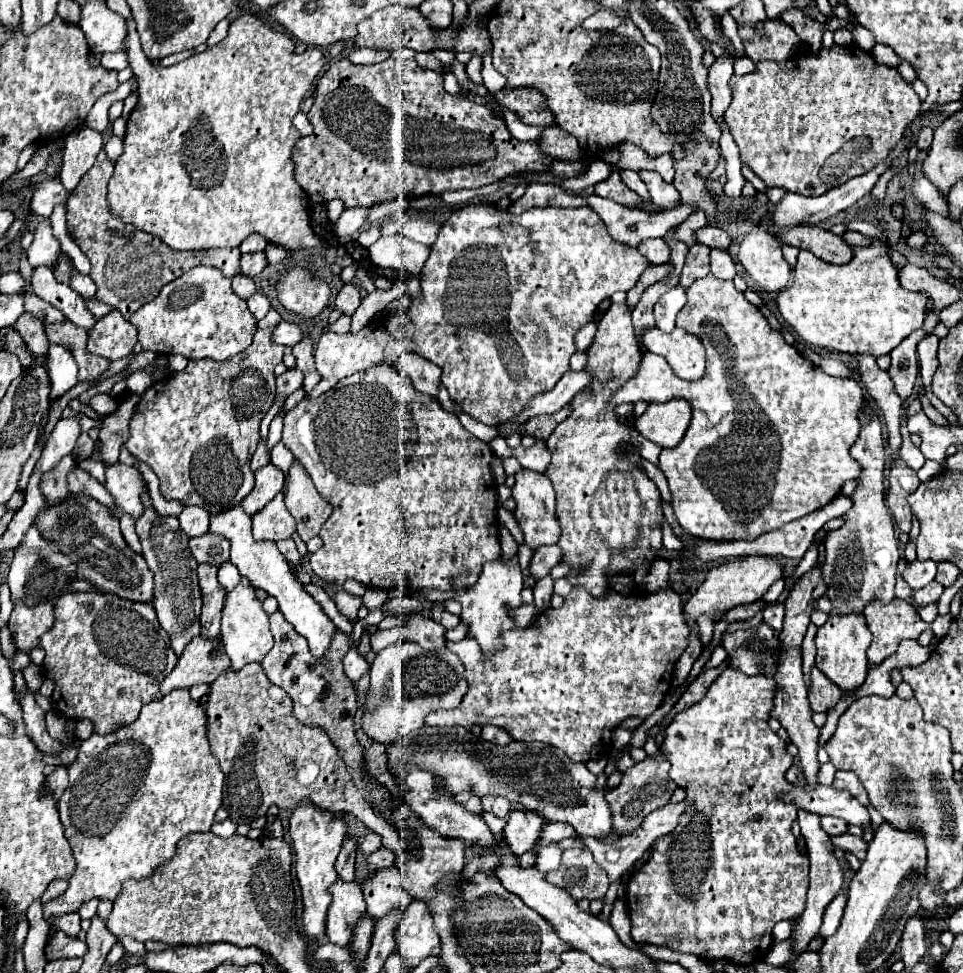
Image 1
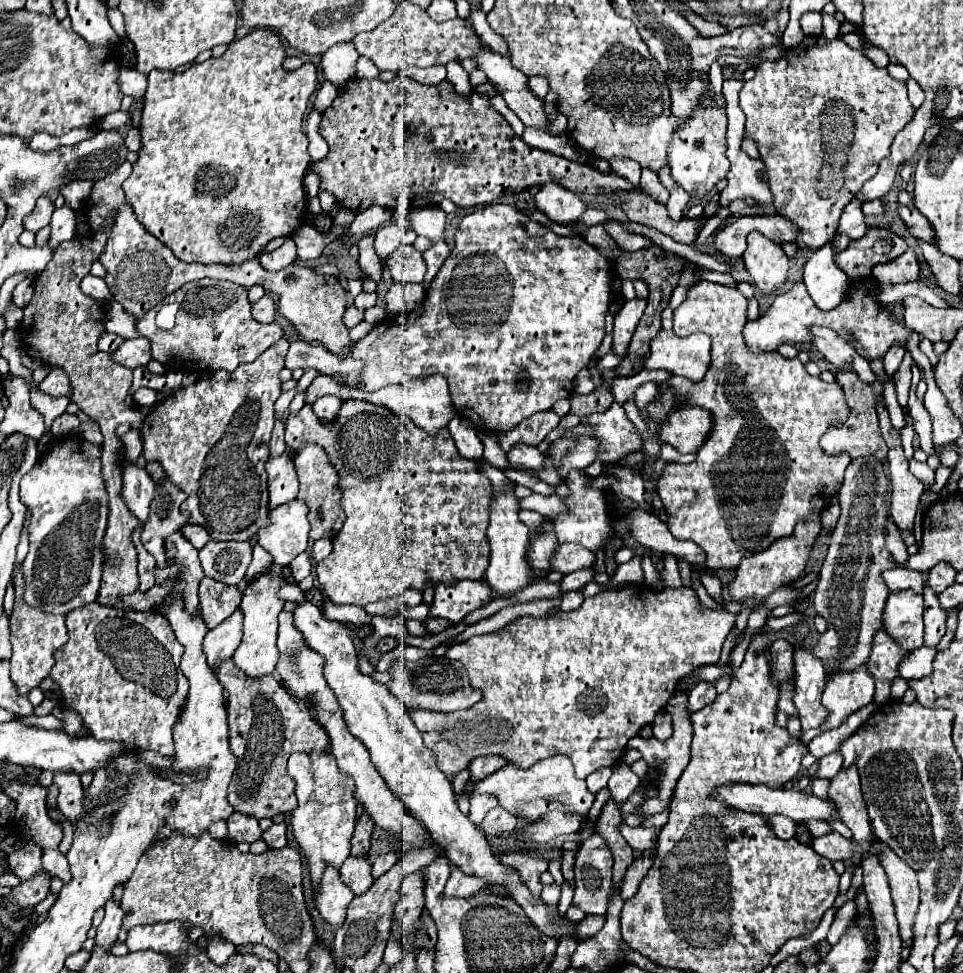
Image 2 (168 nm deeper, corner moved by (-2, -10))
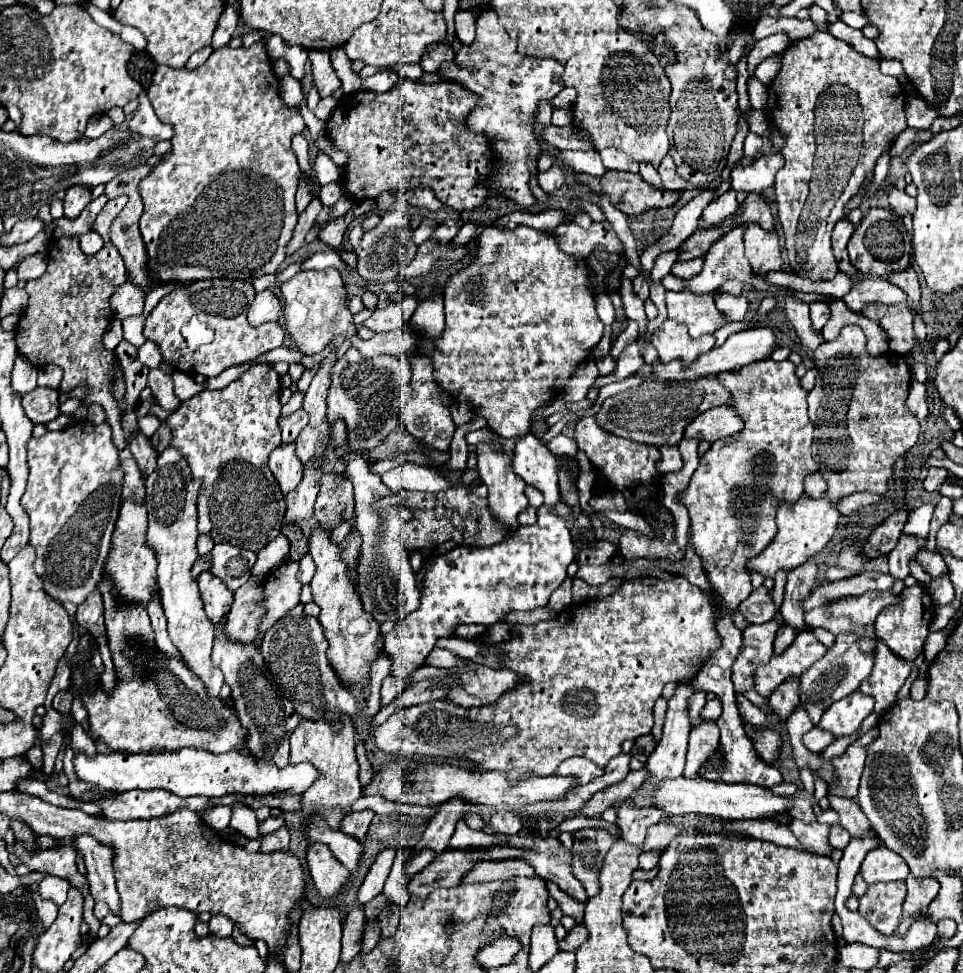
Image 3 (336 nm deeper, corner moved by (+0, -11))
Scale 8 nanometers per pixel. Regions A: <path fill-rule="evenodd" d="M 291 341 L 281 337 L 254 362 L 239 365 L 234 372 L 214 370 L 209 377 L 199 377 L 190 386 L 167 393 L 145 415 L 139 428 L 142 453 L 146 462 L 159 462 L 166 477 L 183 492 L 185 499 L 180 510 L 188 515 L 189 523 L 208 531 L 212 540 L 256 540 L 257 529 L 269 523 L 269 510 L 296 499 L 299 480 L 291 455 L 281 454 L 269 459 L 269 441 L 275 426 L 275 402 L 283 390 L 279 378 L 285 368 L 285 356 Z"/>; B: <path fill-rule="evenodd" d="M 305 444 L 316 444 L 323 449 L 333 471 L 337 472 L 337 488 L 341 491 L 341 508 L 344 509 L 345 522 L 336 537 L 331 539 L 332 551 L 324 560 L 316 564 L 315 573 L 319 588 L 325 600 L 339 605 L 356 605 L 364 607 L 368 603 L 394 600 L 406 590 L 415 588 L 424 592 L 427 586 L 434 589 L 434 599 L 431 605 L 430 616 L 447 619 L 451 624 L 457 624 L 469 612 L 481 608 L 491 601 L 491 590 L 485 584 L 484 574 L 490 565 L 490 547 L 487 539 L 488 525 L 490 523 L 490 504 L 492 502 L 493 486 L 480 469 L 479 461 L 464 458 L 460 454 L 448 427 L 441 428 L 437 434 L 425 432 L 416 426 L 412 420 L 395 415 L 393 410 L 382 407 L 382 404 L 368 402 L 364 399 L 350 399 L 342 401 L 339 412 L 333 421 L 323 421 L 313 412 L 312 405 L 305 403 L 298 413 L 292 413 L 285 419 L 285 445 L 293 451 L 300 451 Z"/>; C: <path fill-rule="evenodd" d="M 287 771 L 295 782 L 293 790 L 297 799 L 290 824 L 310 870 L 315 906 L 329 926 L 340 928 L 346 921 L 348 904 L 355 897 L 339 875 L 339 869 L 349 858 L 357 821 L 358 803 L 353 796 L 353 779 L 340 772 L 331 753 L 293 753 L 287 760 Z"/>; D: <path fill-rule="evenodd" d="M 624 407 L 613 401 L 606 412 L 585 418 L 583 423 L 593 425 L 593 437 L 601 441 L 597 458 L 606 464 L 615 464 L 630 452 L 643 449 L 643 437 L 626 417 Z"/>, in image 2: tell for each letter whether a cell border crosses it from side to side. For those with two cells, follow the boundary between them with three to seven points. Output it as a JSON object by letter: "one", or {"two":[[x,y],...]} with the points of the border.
{"A":{"two":[[268,458],[264,464],[268,510]]},"B":{"two":[[482,581],[460,579],[452,584],[438,583],[433,588]]},"C":{"two":[[338,869],[329,866],[322,873],[316,893]]},"D":"one"}

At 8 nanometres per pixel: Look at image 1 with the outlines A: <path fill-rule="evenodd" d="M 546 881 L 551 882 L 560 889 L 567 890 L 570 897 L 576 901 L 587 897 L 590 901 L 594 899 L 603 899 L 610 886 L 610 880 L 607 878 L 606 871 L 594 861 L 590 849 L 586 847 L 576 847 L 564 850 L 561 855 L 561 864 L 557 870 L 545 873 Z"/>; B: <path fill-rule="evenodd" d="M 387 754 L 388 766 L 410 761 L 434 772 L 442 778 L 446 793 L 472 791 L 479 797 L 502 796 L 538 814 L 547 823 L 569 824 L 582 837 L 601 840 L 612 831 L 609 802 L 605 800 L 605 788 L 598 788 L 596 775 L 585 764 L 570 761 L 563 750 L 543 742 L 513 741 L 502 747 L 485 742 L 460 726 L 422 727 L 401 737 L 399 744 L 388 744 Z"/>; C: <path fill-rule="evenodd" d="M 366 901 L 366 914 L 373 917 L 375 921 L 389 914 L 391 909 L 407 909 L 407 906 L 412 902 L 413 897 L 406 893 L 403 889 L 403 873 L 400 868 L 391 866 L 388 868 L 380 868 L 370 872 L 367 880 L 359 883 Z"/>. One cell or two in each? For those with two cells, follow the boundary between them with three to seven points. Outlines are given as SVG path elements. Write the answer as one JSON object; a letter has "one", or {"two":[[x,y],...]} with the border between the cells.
{"A":"one","B":"one","C":"one"}

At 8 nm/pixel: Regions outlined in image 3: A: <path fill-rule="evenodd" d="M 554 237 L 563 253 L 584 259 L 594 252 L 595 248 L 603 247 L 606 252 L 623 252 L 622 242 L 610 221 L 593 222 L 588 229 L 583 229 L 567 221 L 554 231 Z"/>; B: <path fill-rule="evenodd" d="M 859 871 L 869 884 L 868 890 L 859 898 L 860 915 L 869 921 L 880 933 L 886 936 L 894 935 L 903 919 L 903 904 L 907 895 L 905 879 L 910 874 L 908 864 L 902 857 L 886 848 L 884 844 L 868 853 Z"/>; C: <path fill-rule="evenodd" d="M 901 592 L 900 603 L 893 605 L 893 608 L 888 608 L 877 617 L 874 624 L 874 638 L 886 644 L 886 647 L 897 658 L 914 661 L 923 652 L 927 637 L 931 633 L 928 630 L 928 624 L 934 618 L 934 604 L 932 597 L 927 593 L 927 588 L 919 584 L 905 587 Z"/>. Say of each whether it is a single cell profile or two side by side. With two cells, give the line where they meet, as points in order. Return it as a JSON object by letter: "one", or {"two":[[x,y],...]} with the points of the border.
{"A":"one","B":{"two":[[904,880],[879,881],[869,884]]},"C":"one"}

